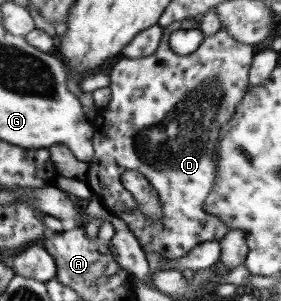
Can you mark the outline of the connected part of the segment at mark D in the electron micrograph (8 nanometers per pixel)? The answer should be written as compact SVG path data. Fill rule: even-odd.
M195 19L177 20L172 22L169 26L164 27L163 34L160 40L160 45L157 50L149 56L143 58L129 58L121 57L118 62L113 66L110 72L111 85L111 101L105 106L105 108L97 108L95 117L91 120L92 127L94 128L94 139L92 140L94 146L94 157L84 166L86 167L86 178L85 182L92 189L92 194L97 196L101 200L104 208L113 216L120 216L124 219L132 230L132 234L137 237L138 243L142 245L144 252L158 252L161 256L167 259L180 259L182 256L188 254L193 247L197 244L208 243L209 241L220 241L225 234L228 233L228 226L222 222L222 220L214 214L208 213L205 210L206 198L209 196L213 183L216 177L217 163L215 157L217 156L217 142L220 141L220 128L227 125L232 120L237 106L245 97L245 92L250 87L248 83L248 72L252 65L253 57L256 55L255 50L252 46L243 44L238 40L235 40L224 28L221 27L213 36L204 36L203 42L197 47L195 52L191 54L180 55L173 52L170 48L167 48L167 36L176 30L191 30L199 29L200 25L197 24ZM126 170L138 170L141 174L148 178L148 181L158 190L158 197L161 205L162 220L151 221L148 220L147 216L144 215L143 211L140 211L136 200L133 196L129 196L128 190L123 186L121 182L121 175Z

